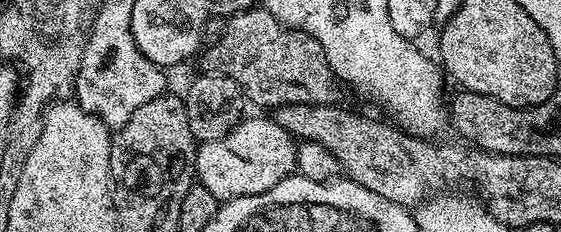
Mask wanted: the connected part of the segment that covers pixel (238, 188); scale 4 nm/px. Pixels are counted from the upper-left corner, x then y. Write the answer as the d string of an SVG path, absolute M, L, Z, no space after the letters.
M249 115L247 118L241 119L240 123L232 127L230 134L226 134L217 140L203 141L197 147L195 179L202 186L206 186L206 190L210 190L210 194L214 194L216 200L223 202L243 196L262 194L266 190L278 186L278 182L282 182L287 176L293 175L297 171L296 150L298 144L292 133L286 131L282 126L278 126L275 119L268 117L267 120L264 117L267 115L256 115L260 116L250 117L251 115Z

